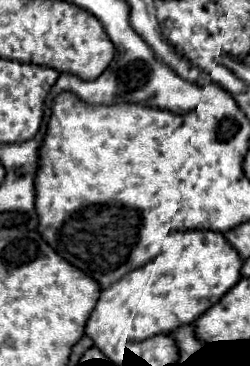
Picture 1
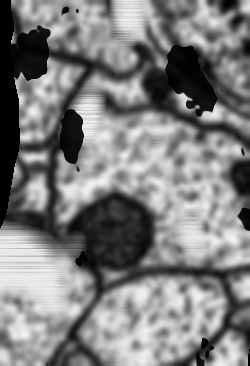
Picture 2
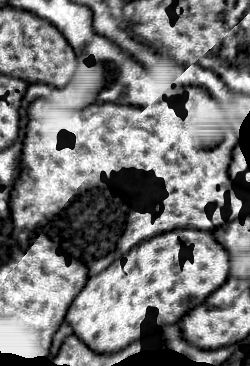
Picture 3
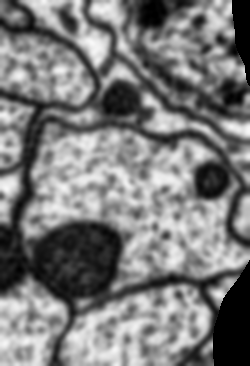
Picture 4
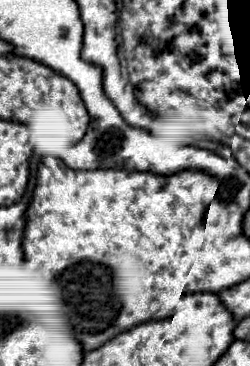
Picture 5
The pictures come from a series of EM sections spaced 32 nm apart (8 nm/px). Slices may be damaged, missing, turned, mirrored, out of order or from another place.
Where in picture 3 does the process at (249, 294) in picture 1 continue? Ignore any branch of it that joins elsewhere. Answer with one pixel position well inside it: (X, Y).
(232, 313)

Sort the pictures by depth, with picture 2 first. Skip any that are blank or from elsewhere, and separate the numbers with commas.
2, 5, 1, 3, 4

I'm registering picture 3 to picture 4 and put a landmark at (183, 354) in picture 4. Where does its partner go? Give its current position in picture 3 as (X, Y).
(192, 299)

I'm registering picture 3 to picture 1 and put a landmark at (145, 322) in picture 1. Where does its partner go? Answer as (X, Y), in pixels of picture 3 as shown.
(126, 332)

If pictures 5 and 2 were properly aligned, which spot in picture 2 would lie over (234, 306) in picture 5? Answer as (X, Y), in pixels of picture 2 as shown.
(238, 290)

